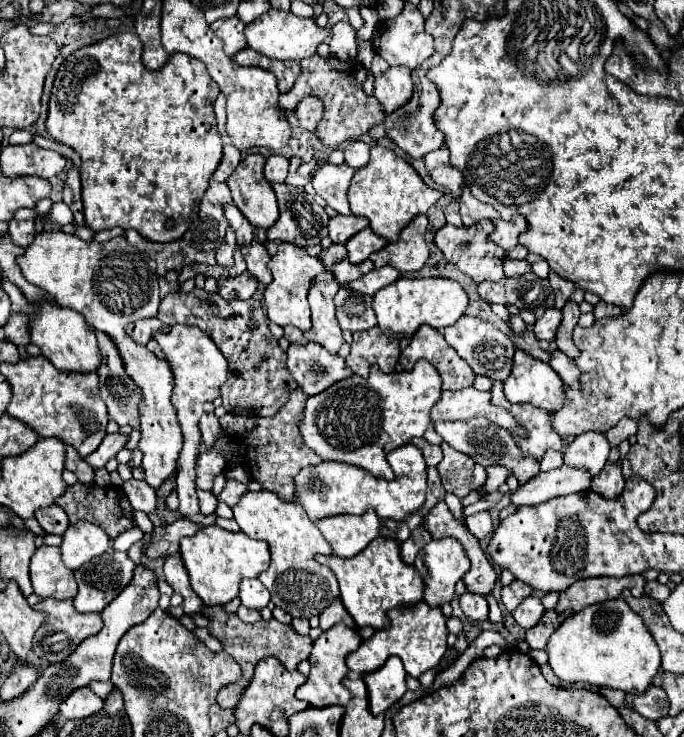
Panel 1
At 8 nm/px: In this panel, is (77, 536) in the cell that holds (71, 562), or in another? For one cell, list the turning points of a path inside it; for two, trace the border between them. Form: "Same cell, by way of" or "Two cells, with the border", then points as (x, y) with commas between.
Same cell, by way of (70, 549)

